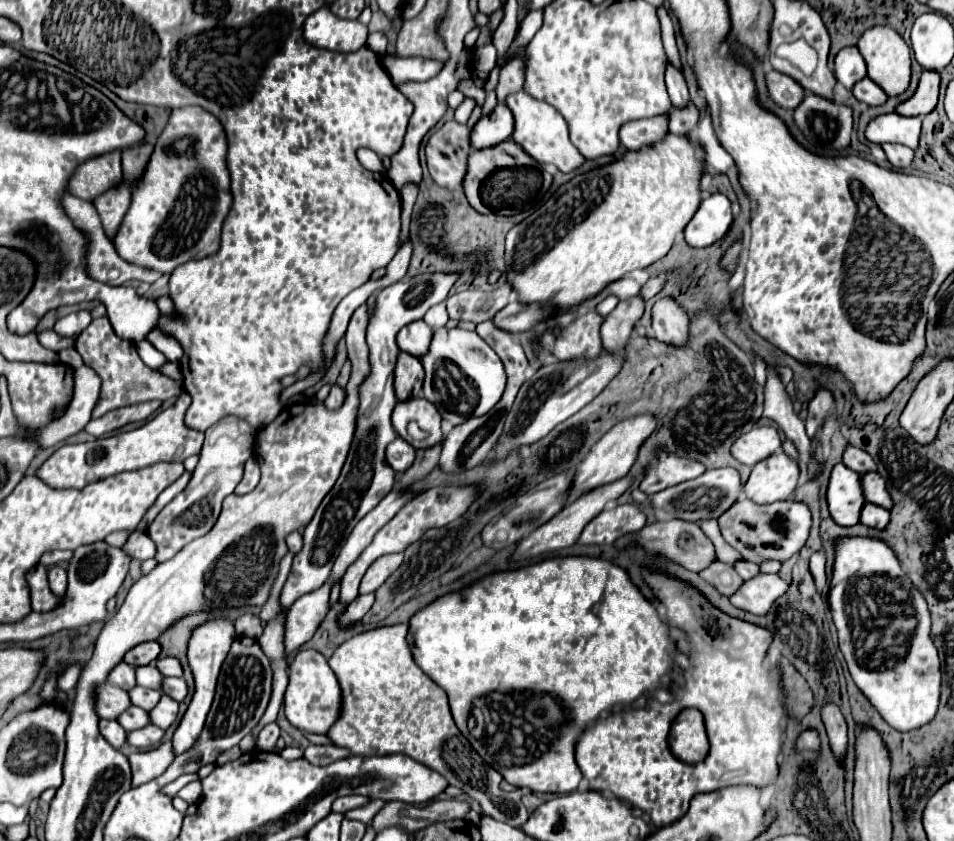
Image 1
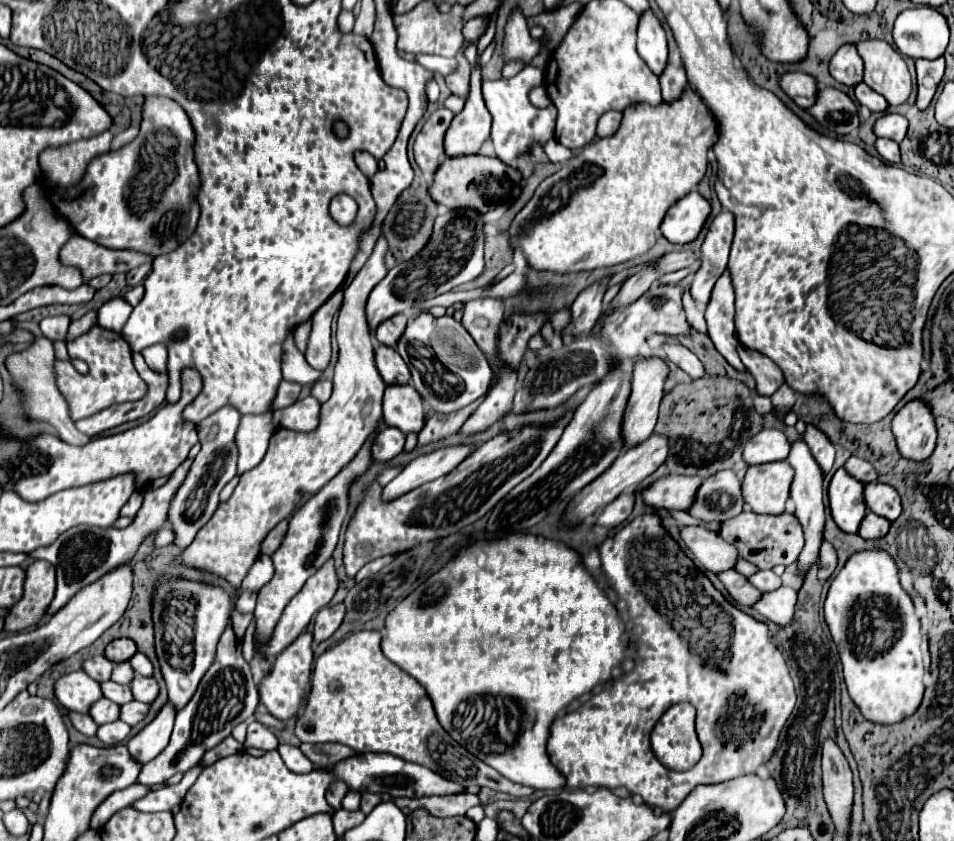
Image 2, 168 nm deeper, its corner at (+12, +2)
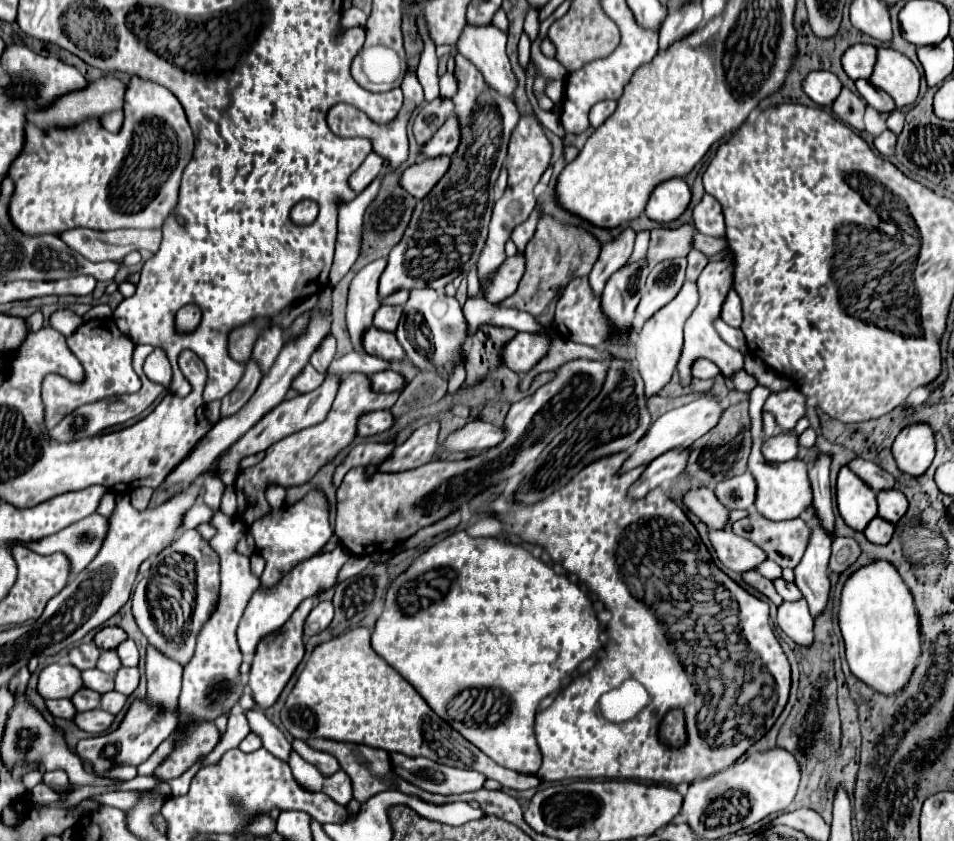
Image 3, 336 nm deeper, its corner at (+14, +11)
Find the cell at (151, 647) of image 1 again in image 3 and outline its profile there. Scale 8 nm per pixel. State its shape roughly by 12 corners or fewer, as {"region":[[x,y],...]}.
{"region":[[104,627],[96,633],[98,649],[116,649],[126,639],[120,627]]}

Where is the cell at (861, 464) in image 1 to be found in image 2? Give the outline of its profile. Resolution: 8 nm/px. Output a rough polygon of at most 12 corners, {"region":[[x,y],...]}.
{"region":[[850,456],[844,468],[862,484],[876,482],[872,464]]}

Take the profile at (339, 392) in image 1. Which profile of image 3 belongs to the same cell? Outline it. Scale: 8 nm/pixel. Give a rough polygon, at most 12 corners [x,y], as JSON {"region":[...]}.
{"region":[[306,365],[292,383],[298,393],[314,391],[324,381],[312,365]]}

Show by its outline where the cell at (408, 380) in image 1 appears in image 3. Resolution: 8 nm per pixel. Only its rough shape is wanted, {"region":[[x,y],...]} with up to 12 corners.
{"region":[[364,331],[362,347],[366,353],[402,361],[402,345],[396,335],[378,331]]}

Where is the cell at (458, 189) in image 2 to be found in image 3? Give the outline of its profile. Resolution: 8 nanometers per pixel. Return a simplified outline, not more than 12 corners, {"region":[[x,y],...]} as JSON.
{"region":[[448,157],[410,165],[402,189],[422,199],[448,171]]}

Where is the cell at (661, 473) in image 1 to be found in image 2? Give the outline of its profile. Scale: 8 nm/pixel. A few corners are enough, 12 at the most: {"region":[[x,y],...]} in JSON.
{"region":[[668,474],[640,490],[654,508],[686,510],[700,476]]}

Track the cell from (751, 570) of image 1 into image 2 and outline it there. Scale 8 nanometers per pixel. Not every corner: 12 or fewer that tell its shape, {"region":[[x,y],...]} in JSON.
{"region":[[758,570],[748,582],[758,590],[782,584],[772,570]]}

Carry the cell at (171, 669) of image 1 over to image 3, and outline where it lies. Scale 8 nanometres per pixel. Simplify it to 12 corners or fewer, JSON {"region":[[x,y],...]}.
{"region":[[130,639],[116,647],[122,665],[138,665],[138,649]]}

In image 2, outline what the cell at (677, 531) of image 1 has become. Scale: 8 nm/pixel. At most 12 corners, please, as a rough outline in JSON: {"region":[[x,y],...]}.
{"region":[[678,526],[696,568],[730,570],[732,544],[704,526]]}

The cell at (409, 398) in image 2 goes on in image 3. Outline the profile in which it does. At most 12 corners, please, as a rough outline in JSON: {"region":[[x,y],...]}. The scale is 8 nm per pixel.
{"region":[[398,371],[370,375],[374,391],[390,393],[404,385]]}

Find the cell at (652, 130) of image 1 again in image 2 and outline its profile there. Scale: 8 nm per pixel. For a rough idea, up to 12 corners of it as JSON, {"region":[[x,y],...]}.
{"region":[[606,112],[598,122],[598,138],[612,136],[622,112]]}

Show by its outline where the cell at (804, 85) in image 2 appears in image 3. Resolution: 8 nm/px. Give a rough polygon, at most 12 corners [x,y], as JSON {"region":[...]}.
{"region":[[828,71],[810,73],[804,81],[806,95],[830,107],[842,89]]}

